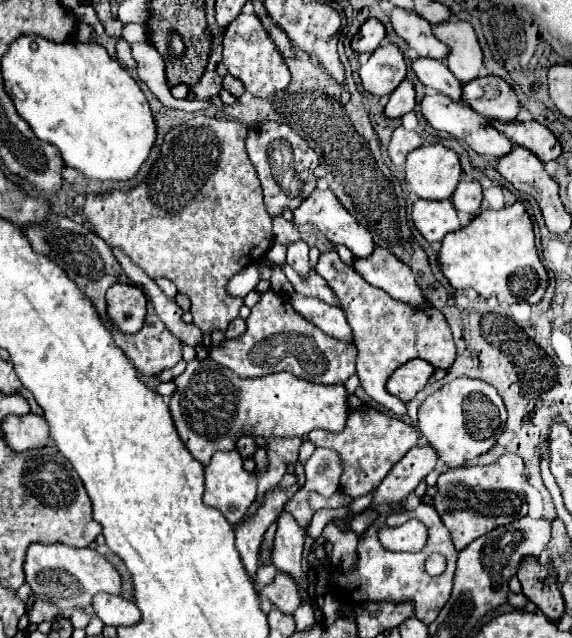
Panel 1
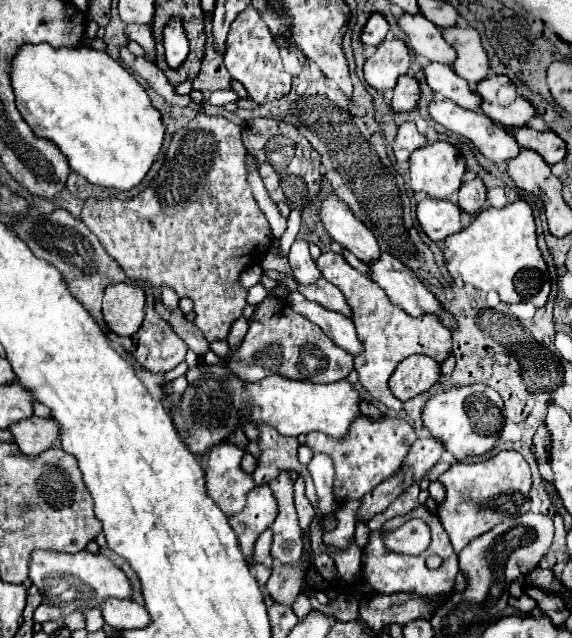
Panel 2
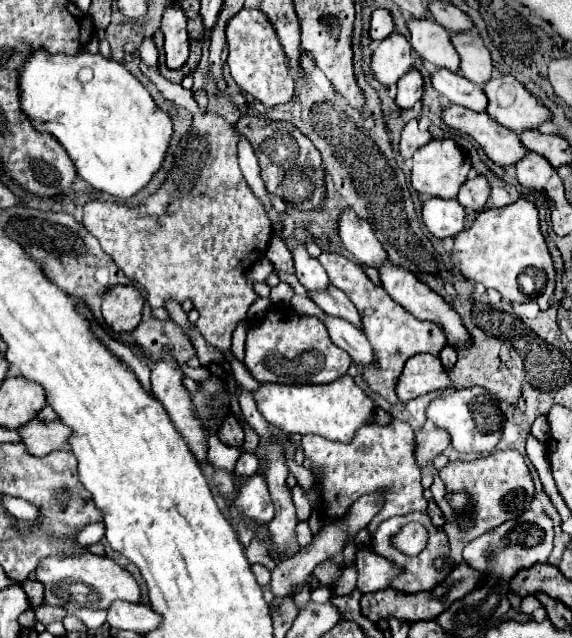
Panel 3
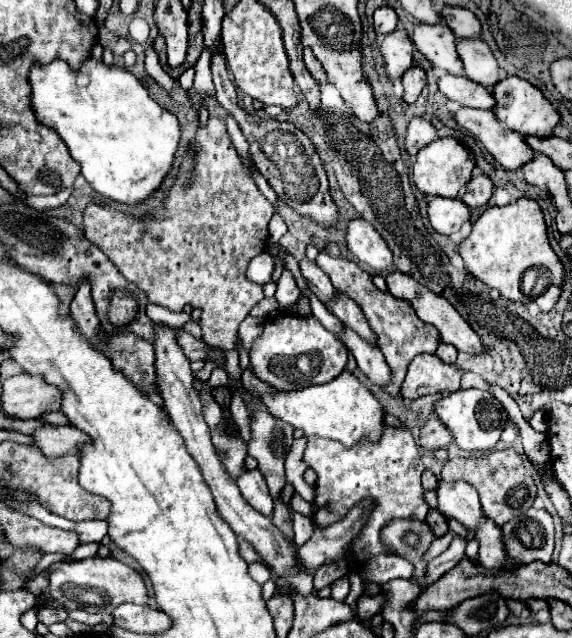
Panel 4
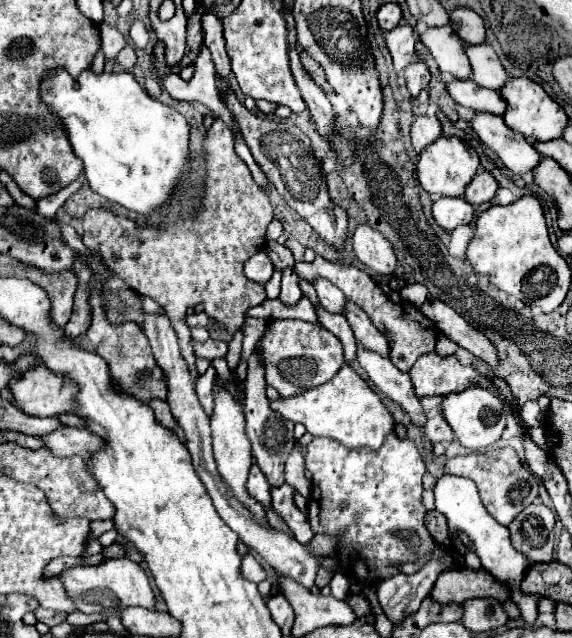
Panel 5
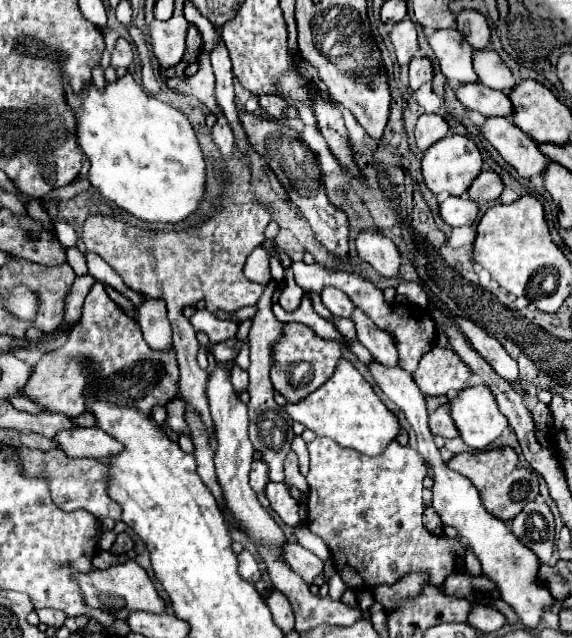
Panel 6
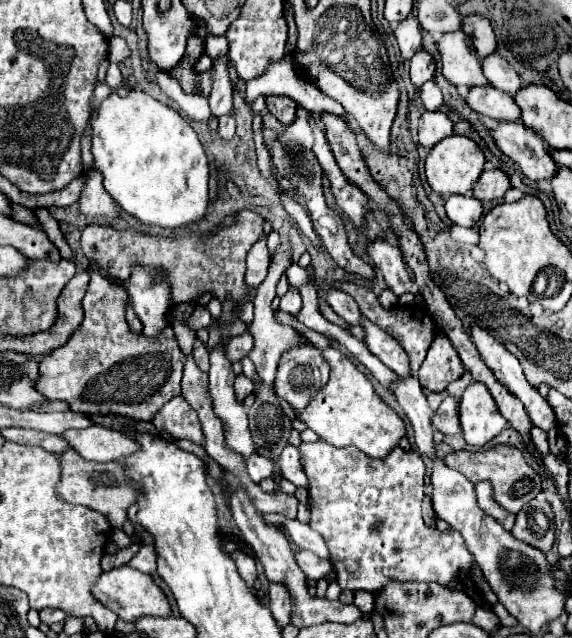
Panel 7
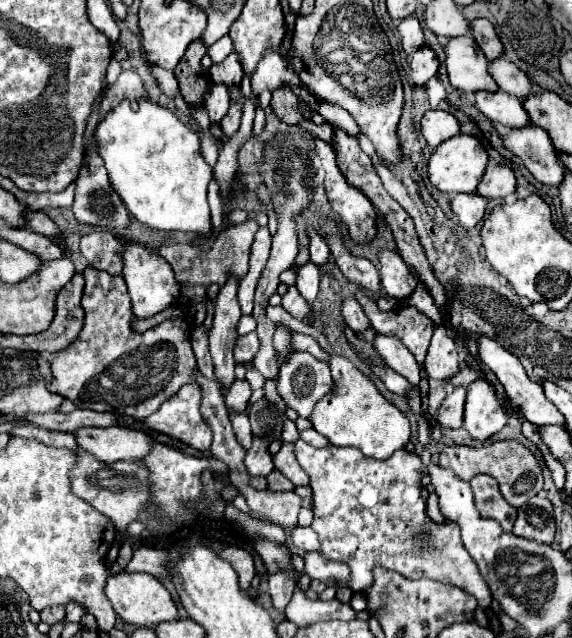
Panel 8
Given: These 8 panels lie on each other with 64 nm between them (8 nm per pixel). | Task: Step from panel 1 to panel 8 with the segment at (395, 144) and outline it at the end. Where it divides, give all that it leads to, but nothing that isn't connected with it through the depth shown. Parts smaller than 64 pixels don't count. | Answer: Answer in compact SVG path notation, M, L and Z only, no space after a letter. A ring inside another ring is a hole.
M428 110L422 116L420 124L422 124L420 132L422 132L424 140L428 142L428 146L432 146L432 148L436 148L444 140L460 134L458 120L450 112L444 112L444 110Z

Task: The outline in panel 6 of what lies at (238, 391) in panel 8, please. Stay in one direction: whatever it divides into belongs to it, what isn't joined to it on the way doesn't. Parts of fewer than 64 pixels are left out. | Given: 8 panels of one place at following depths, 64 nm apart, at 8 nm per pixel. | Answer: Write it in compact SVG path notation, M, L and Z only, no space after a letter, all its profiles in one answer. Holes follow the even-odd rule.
M234 364L234 366L230 368L230 382L232 382L232 386L234 386L236 392L238 392L238 390L246 390L246 386L248 386L248 372Z

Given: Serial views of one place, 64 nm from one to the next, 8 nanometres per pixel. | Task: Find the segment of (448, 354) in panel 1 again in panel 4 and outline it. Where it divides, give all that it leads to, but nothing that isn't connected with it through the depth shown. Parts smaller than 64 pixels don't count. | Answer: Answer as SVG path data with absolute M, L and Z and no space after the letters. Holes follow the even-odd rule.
M320 252L316 262L330 276L334 288L338 292L348 294L360 306L360 310L364 312L372 332L376 334L376 346L384 354L386 364L390 366L390 372L392 372L388 386L384 386L384 392L388 392L392 398L396 398L398 392L400 392L400 384L404 380L404 372L406 372L410 360L414 356L422 354L422 352L430 352L430 354L436 352L436 348L440 344L438 330L432 324L426 324L420 318L416 318L416 314L414 314L414 310L412 310L412 306L408 302L396 300L388 292L378 290L372 284L372 276L368 272L364 272L362 268L358 268L356 262L346 260L342 256L330 256L330 254L324 254L324 252Z

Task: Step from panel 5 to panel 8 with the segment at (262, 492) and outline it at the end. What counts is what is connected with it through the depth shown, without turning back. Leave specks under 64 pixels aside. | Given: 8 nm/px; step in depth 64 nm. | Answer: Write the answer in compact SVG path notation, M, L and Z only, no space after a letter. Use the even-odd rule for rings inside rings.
M254 440L246 454L246 468L250 476L268 476L274 470L272 456L268 454L268 440Z

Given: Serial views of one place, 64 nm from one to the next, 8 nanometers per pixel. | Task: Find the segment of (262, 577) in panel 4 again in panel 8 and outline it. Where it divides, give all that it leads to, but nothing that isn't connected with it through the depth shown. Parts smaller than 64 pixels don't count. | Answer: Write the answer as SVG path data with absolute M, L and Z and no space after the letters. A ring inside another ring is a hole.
M226 546L224 550L220 550L220 556L224 560L228 560L230 564L234 564L234 570L240 578L242 590L248 590L252 578L254 578L254 558L252 558L252 554L238 548L238 546Z

